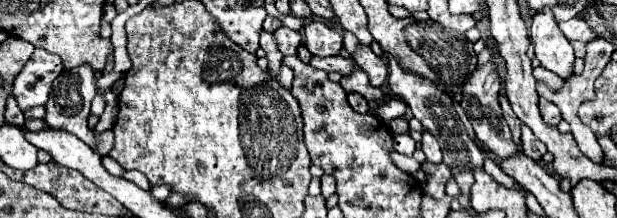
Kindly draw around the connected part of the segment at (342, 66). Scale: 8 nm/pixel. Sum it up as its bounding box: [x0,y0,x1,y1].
[309,55,355,75]

